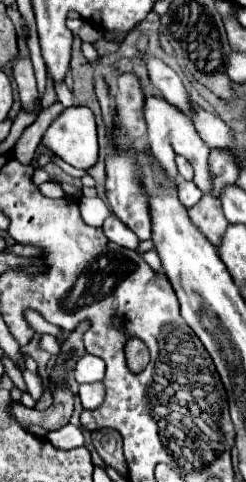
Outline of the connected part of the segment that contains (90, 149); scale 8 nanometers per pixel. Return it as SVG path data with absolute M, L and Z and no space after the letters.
M87 106L65 108L47 128L41 142L67 164L91 168L97 162L97 130L93 112Z

